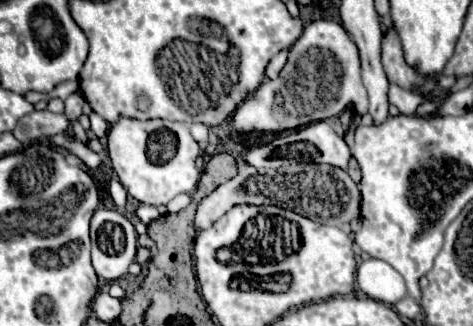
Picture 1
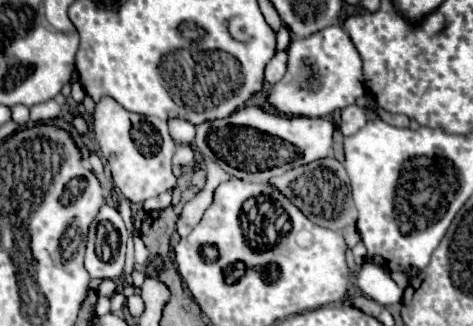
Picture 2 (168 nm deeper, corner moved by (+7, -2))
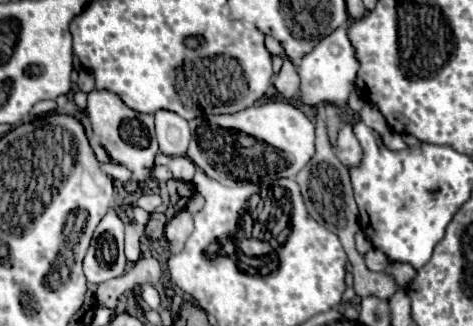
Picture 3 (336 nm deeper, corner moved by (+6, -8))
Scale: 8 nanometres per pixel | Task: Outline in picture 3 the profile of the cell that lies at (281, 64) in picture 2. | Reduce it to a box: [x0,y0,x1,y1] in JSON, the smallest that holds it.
[273,58,299,100]

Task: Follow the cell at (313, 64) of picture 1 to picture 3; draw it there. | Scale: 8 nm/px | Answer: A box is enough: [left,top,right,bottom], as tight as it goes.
[297,26,359,106]

